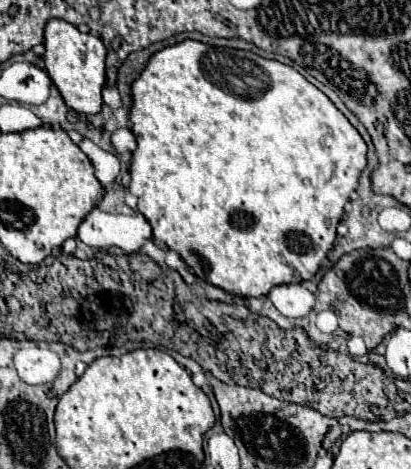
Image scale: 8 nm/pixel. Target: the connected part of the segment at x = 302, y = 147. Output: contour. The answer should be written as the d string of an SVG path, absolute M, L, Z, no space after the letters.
M183 40L181 44L167 46L149 58L149 64L141 76L131 84L133 108L129 120L133 122L133 134L137 140L135 162L131 160L131 194L137 198L137 210L151 222L153 238L167 244L167 248L179 252L187 268L207 284L213 284L233 296L259 298L267 296L271 288L279 284L297 284L311 280L321 262L327 258L335 244L337 224L343 218L343 208L351 194L357 190L359 176L367 166L367 144L351 122L337 110L337 106L295 68L277 60L261 58L253 52L233 48L213 48L203 42Z

